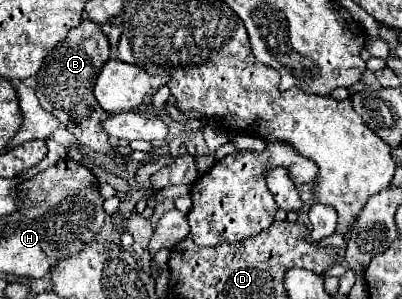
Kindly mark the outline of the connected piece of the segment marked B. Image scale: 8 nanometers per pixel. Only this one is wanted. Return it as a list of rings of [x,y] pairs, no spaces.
[[[82,20],[80,26],[68,32],[68,38],[62,40],[42,62],[40,72],[36,74],[38,84],[36,84],[36,96],[48,112],[52,112],[66,128],[76,136],[76,140],[94,150],[102,152],[106,156],[118,158],[120,154],[112,144],[108,142],[108,134],[102,130],[102,122],[110,118],[106,110],[100,108],[100,104],[94,98],[94,84],[96,78],[104,66],[104,62],[110,58],[110,44],[100,26],[96,26],[90,20]]]

